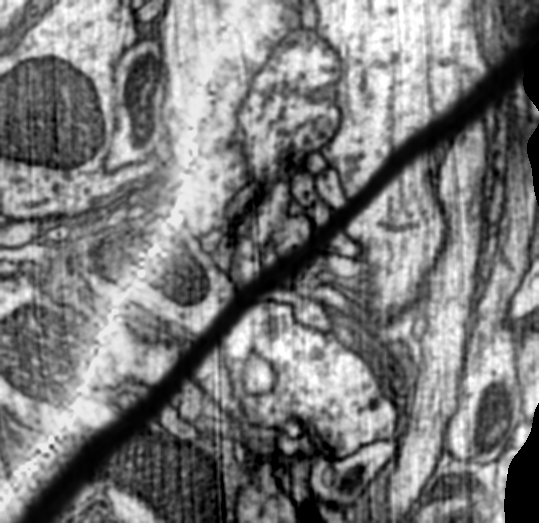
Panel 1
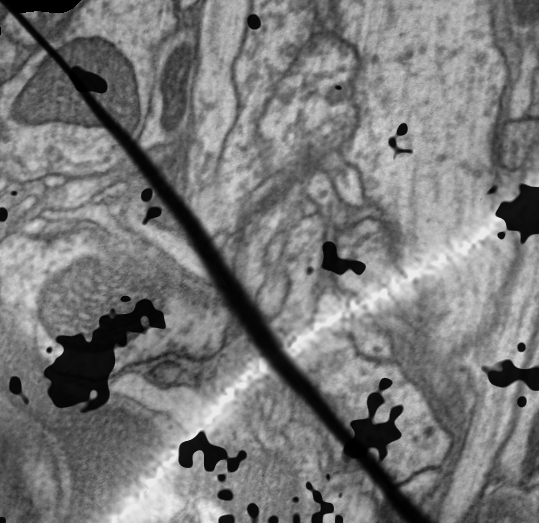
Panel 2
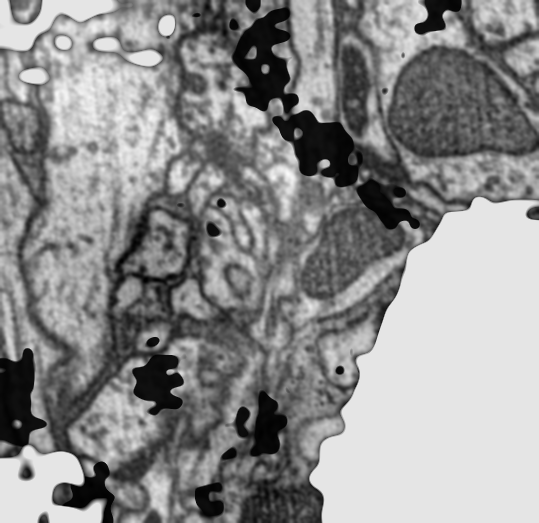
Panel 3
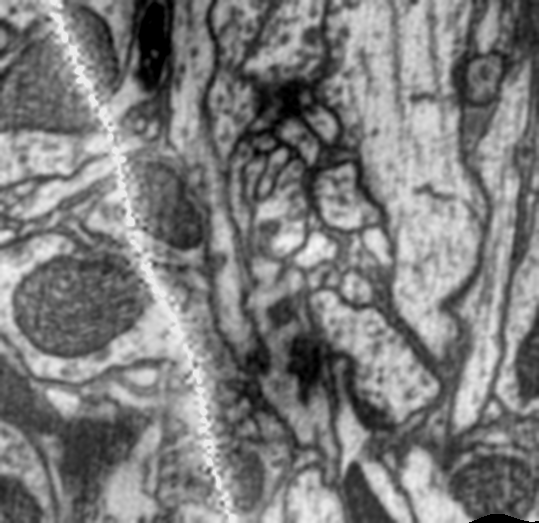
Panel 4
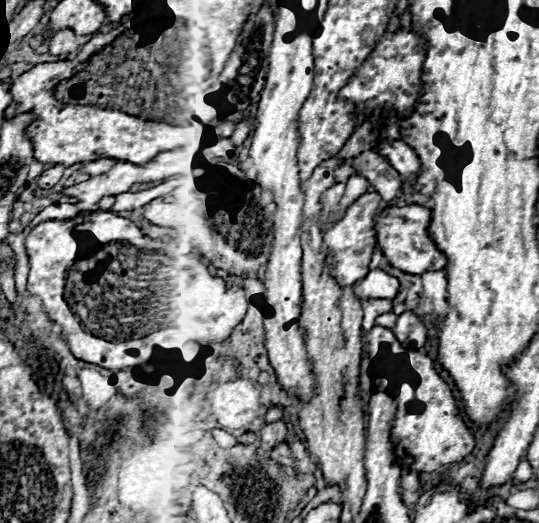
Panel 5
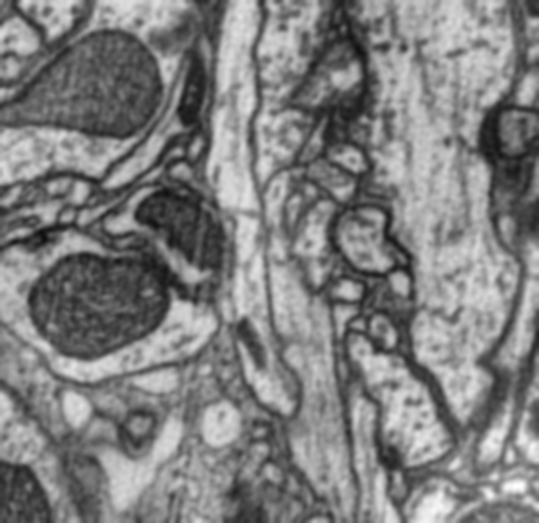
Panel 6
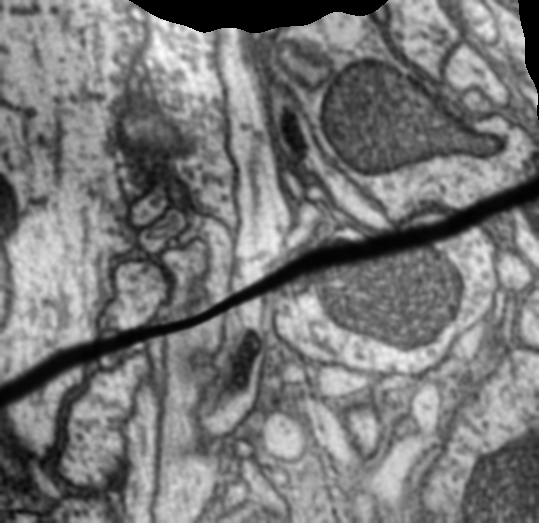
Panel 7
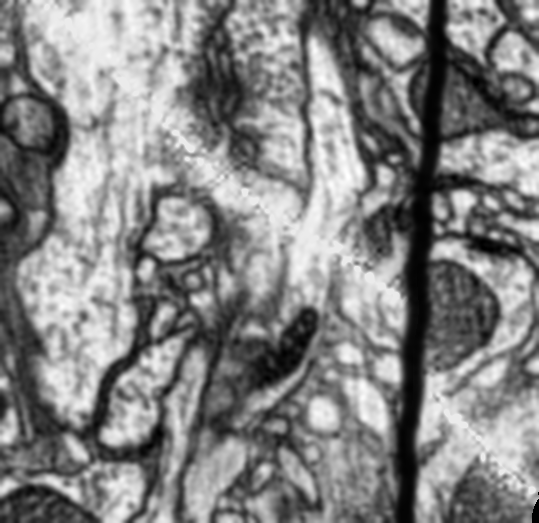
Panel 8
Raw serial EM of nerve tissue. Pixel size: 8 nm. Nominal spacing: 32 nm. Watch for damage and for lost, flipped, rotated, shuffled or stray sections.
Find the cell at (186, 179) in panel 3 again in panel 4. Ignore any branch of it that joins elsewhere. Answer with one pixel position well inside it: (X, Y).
(325, 124)

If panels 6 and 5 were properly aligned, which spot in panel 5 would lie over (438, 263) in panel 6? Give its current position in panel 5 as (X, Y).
(473, 268)

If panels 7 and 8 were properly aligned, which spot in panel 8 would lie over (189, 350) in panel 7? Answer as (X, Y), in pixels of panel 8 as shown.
(243, 320)

